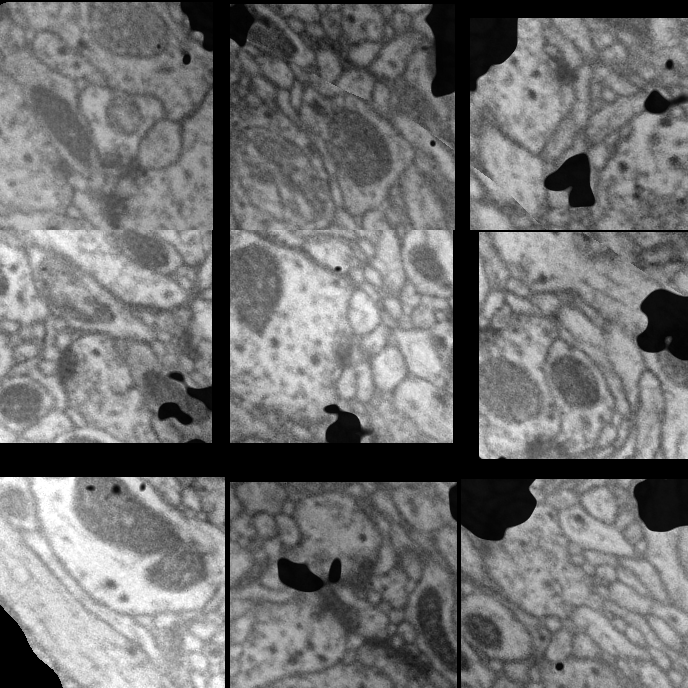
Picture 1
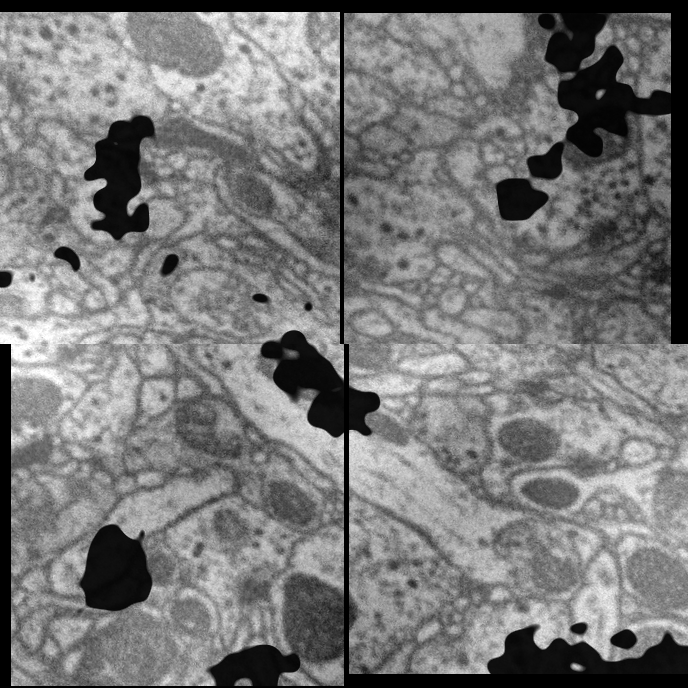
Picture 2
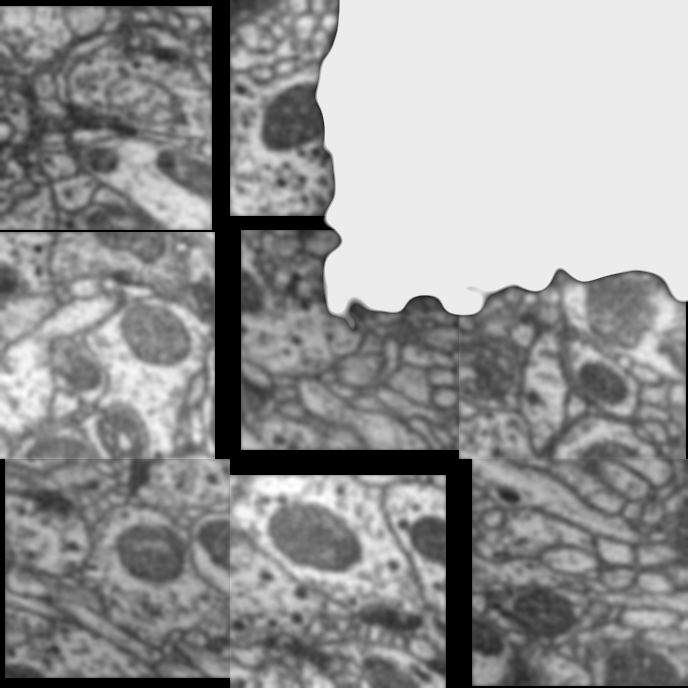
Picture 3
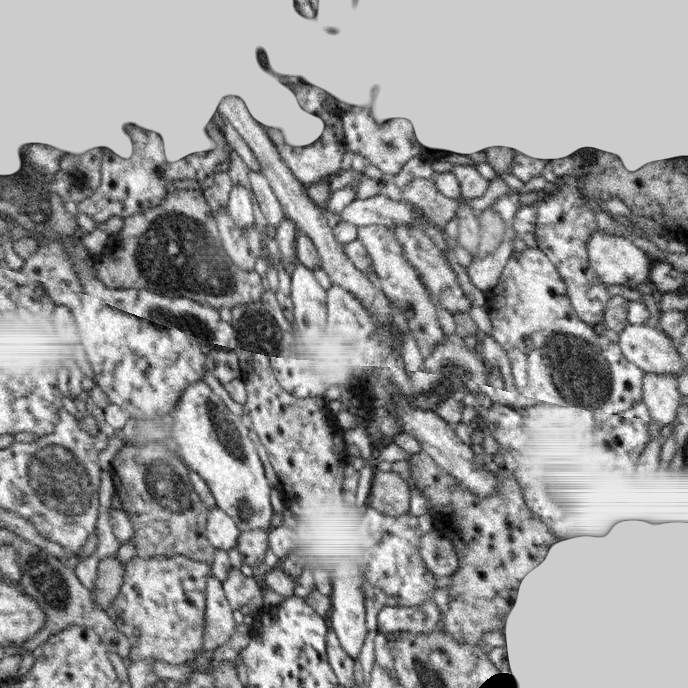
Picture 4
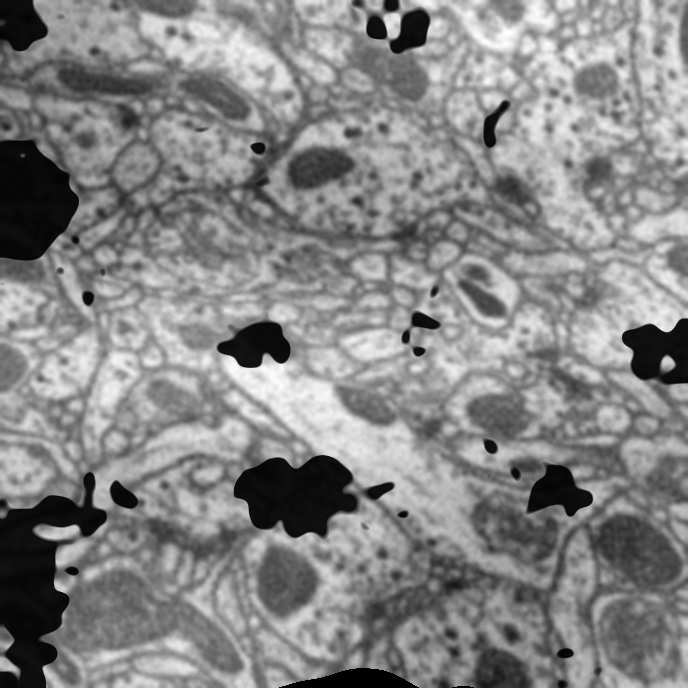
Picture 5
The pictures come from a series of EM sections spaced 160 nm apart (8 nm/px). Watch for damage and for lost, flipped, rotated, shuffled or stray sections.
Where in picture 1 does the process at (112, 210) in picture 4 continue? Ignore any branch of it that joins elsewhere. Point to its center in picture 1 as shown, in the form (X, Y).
(576, 385)

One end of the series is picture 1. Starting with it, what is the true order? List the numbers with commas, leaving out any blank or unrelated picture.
1, 5, 2, 3, 4

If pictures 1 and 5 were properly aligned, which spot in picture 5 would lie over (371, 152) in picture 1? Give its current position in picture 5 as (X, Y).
(208, 342)

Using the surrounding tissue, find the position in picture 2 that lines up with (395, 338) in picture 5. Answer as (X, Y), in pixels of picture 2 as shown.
(416, 366)

